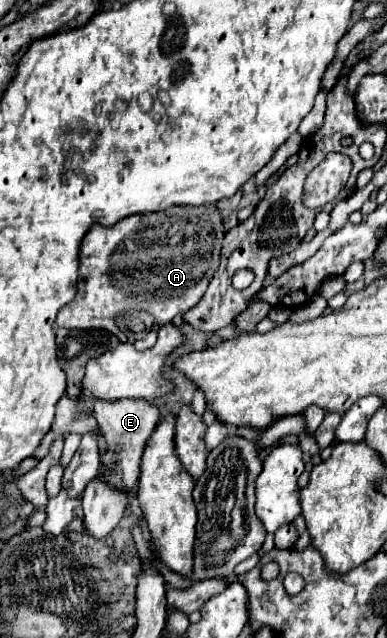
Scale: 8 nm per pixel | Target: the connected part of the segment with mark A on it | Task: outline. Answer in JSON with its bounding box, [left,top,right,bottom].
[57,204,225,334]

